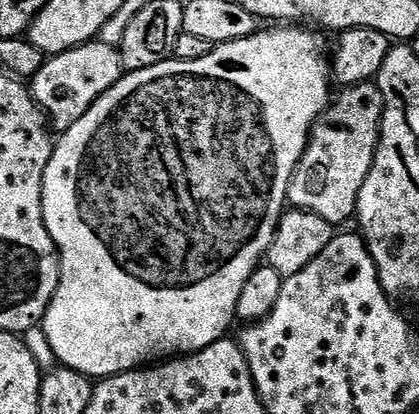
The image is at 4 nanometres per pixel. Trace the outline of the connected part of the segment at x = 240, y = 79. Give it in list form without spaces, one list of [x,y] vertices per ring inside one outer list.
[[[275,25],[272,31],[256,30],[255,34],[232,43],[212,46],[205,57],[197,61],[169,58],[149,69],[127,71],[117,85],[97,97],[93,106],[69,130],[62,132],[55,143],[43,182],[43,216],[45,225],[59,250],[59,284],[53,301],[41,324],[49,345],[53,345],[56,360],[86,375],[92,381],[107,379],[126,371],[192,355],[228,334],[236,322],[237,297],[245,289],[245,281],[264,262],[271,248],[279,221],[288,206],[289,181],[307,151],[311,128],[332,102],[333,76],[328,56],[323,56],[322,34],[314,35],[303,25]]]

